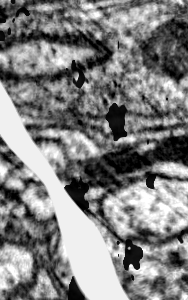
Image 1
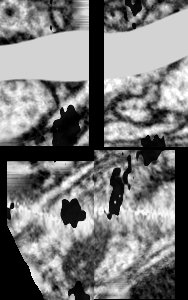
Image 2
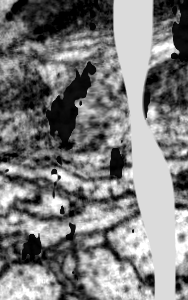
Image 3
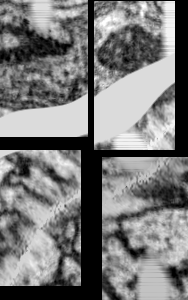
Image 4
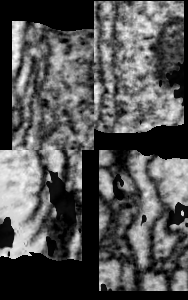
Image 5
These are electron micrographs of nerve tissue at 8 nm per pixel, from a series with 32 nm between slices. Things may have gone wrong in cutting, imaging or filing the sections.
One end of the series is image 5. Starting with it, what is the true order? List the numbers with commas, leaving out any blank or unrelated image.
5, 3, 4, 2, 1

